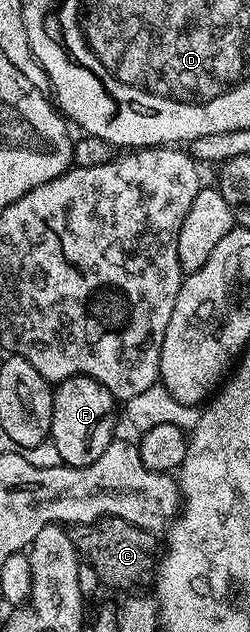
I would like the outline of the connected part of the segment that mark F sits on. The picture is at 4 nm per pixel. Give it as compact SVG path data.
M73 376L57 381L52 402L52 426L49 439L60 450L62 463L70 468L88 466L108 450L116 438L114 432L114 407L116 401L108 386L96 382L96 378Z

